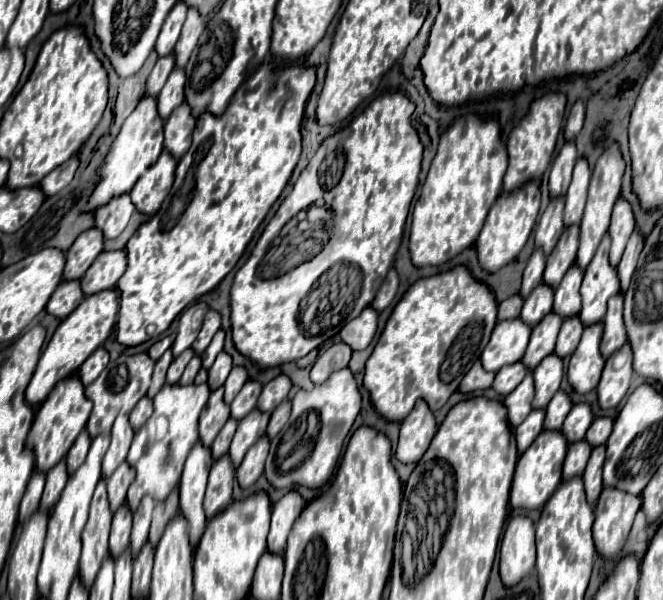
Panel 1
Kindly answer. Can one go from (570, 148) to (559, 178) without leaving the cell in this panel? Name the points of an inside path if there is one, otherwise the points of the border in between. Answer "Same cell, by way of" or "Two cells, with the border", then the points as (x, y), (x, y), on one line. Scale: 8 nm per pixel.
Same cell, by way of (557, 171)

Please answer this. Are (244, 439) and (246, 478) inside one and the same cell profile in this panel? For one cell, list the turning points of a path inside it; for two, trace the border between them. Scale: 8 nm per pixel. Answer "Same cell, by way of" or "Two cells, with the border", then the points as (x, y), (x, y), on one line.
Two cells, with the border (235, 470), (242, 464), (250, 447), (266, 434)

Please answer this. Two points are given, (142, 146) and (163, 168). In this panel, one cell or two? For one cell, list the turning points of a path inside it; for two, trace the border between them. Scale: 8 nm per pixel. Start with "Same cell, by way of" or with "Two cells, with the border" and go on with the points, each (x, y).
Two cells, with the border (130, 194), (136, 181), (140, 179), (148, 167), (156, 163), (163, 150), (165, 150)

